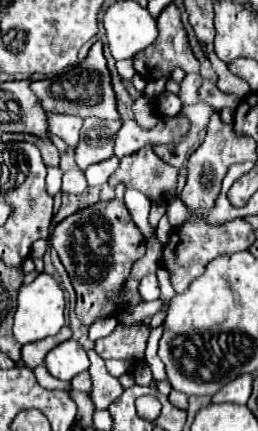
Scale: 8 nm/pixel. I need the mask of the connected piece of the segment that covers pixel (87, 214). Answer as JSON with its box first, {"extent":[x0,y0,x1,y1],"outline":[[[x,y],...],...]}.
{"extent":[51,201,145,325],"outline":[[[99,201],[65,217],[53,229],[51,245],[71,277],[73,289],[77,293],[75,313],[83,321],[83,325],[91,325],[95,319],[111,317],[123,309],[123,281],[129,277],[133,263],[145,253],[145,237],[133,225],[133,219],[127,213],[123,201]]]}

